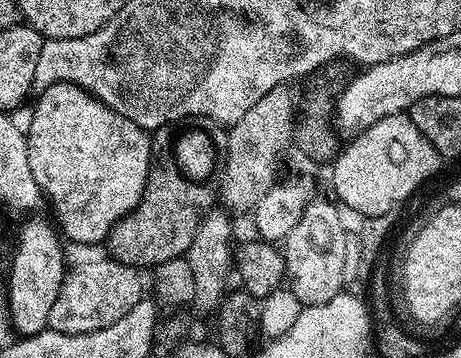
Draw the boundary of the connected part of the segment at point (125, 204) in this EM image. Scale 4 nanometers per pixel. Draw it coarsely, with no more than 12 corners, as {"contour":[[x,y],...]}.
{"contour":[[41,89],[28,163],[57,227],[98,244],[138,205],[147,129]]}

